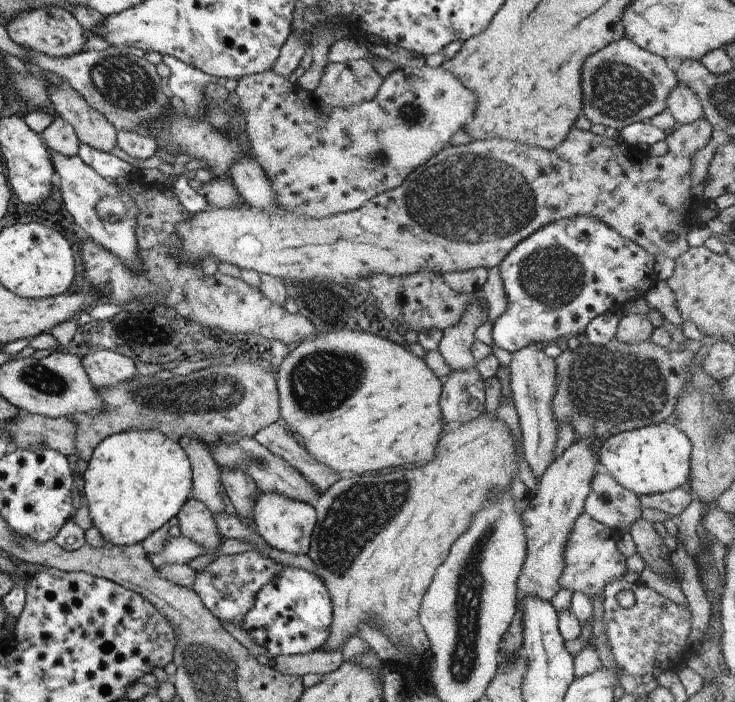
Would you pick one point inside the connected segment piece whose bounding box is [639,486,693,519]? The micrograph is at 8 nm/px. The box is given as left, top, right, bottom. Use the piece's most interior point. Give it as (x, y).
(674, 502)

